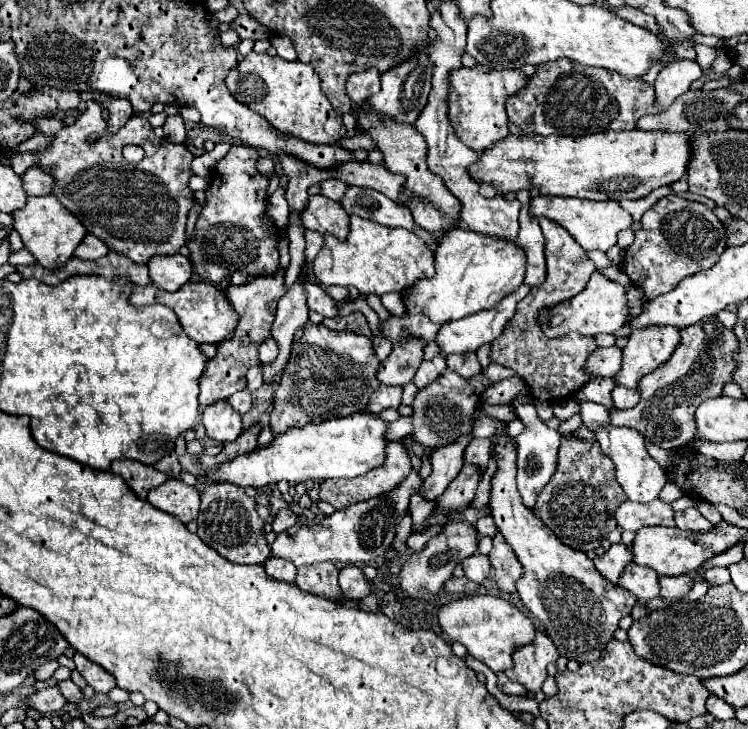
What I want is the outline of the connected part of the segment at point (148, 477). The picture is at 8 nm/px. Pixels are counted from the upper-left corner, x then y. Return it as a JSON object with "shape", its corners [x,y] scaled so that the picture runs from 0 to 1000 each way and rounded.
{"shape":[[[155,631],[150,634],[150,647],[160,650],[166,661],[182,675],[184,683],[195,686],[201,669],[209,669],[225,658],[225,653],[206,639],[187,636],[182,631]]]}

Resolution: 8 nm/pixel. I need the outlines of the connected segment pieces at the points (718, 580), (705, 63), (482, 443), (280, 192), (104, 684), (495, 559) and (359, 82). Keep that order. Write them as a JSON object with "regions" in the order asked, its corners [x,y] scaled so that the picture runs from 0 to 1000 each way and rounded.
{"regions":[[[[949,779],[941,793],[955,804],[955,801],[968,801],[968,798],[976,798],[976,785],[973,779]]],[[[930,60],[930,85],[936,88],[936,93],[941,96],[941,99],[947,99],[949,93],[952,93],[952,85],[955,85],[955,77],[957,77],[957,71],[955,71],[955,66],[952,63],[939,63],[939,60]]],[[[631,601],[620,617],[620,631],[628,636],[650,639],[658,623],[658,604],[655,601]]],[[[372,258],[358,272],[358,299],[364,302],[364,307],[372,316],[382,313],[382,307],[385,307],[385,277],[380,272],[380,258]]],[[[102,894],[96,905],[99,905],[99,911],[102,911],[102,919],[115,930],[115,936],[118,936],[128,949],[142,952],[147,944],[155,941],[152,930],[150,930],[136,914],[126,911],[126,908],[118,905],[115,900],[110,900],[107,894]]],[[[663,730],[658,743],[660,743],[660,749],[658,749],[652,765],[660,779],[663,801],[674,812],[690,812],[690,798],[698,793],[698,774],[690,768],[684,752],[679,752],[679,746],[674,746],[674,738],[668,735],[668,730]]],[[[495,93],[487,99],[476,99],[463,110],[463,129],[471,140],[484,140],[487,134],[503,129],[508,123],[508,102]]]]}

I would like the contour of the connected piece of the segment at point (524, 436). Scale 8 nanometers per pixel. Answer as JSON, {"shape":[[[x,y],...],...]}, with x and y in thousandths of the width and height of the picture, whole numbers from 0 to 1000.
{"shape":[[[684,549],[684,557],[687,557],[693,573],[703,582],[703,590],[690,601],[690,615],[693,615],[693,631],[690,631],[693,634],[693,653],[690,653],[690,664],[693,664],[693,675],[695,675],[698,691],[703,697],[714,697],[722,672],[733,664],[733,658],[738,656],[738,650],[743,645],[743,631],[746,631],[746,615],[749,615],[751,595],[746,590],[733,587],[719,573],[717,560],[714,560],[711,551]]]}

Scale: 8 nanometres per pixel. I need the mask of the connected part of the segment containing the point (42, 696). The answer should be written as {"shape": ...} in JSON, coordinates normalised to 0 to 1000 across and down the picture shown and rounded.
{"shape":[[[75,941],[61,944],[59,949],[48,949],[45,955],[37,957],[37,963],[43,966],[43,971],[56,974],[56,977],[80,977],[91,966],[91,960],[80,952]]]}

